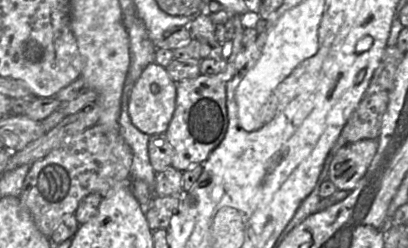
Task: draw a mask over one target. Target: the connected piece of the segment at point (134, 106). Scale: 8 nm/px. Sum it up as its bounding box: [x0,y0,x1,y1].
[128,62,176,136]

